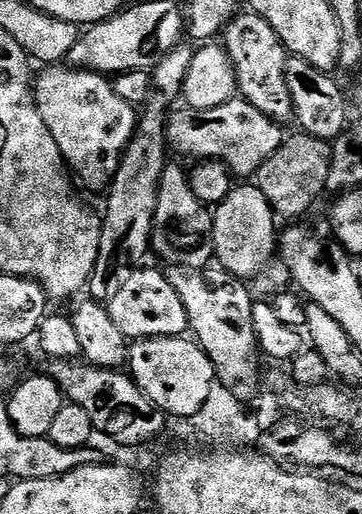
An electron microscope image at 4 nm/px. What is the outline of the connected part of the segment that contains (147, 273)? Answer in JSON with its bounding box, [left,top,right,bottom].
[107,268,189,342]

